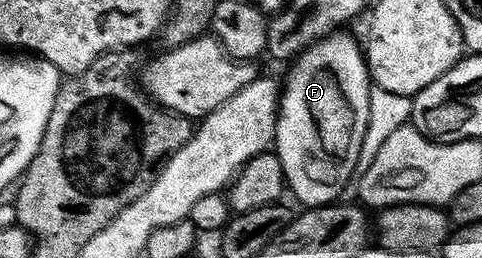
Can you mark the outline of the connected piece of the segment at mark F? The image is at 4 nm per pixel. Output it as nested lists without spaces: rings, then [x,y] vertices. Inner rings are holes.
[[[333,30],[329,32],[327,35],[321,37],[320,40],[315,40],[304,52],[301,52],[299,56],[296,57],[295,60],[291,61],[290,68],[292,68],[292,73],[288,76],[288,85],[285,83],[283,85],[281,94],[280,94],[280,106],[276,110],[276,138],[274,141],[274,151],[276,157],[280,159],[282,162],[282,170],[284,171],[284,182],[289,193],[293,192],[294,195],[297,196],[298,199],[301,200],[301,205],[307,206],[309,208],[318,208],[321,204],[331,204],[333,202],[339,201],[341,199],[340,191],[343,190],[344,187],[347,186],[348,182],[353,179],[352,172],[355,169],[355,164],[359,161],[359,152],[363,150],[363,139],[366,138],[366,130],[367,130],[367,120],[370,118],[370,92],[372,88],[372,84],[370,83],[370,77],[368,75],[368,62],[365,56],[365,53],[362,51],[362,44],[355,40],[354,37],[351,36],[350,33],[344,32],[346,30]]]

